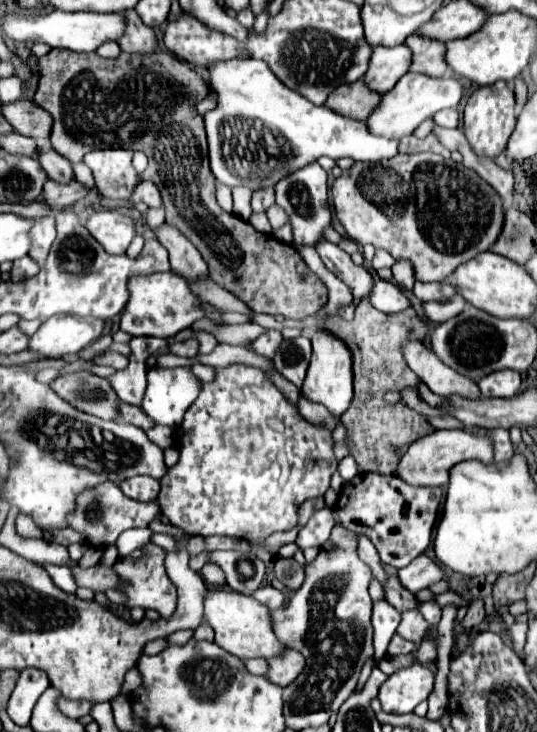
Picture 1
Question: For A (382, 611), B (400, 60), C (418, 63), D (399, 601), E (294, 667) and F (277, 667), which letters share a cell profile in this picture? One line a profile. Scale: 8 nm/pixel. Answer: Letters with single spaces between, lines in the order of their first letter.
A
B
C
D
E F

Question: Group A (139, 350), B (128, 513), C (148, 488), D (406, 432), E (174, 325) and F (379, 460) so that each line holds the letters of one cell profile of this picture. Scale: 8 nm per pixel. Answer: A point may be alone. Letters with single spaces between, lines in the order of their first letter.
A
B
C
D F
E

